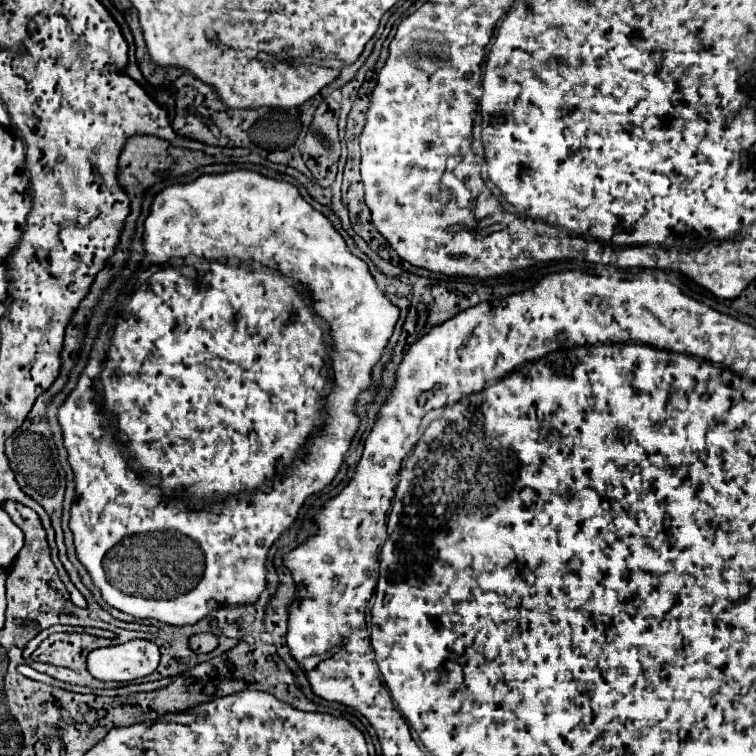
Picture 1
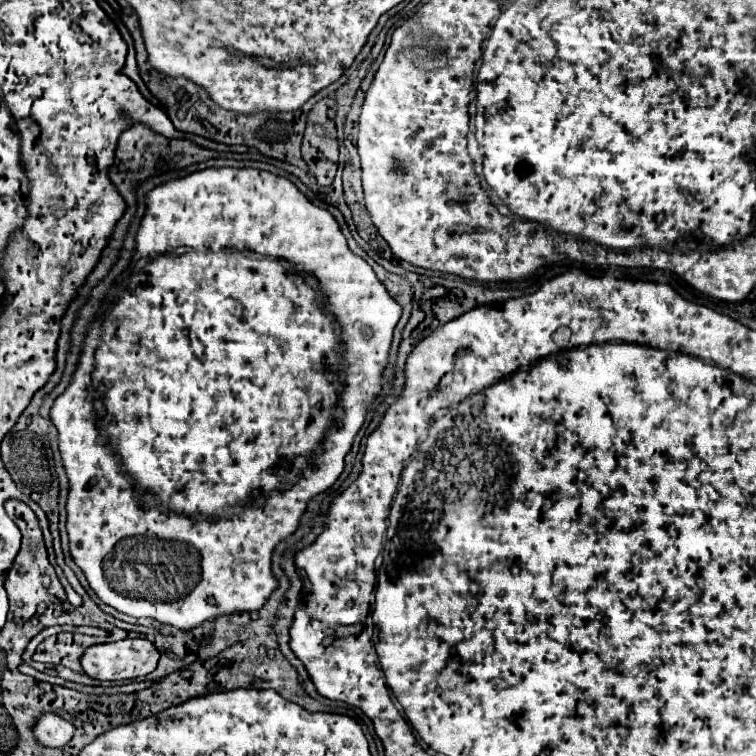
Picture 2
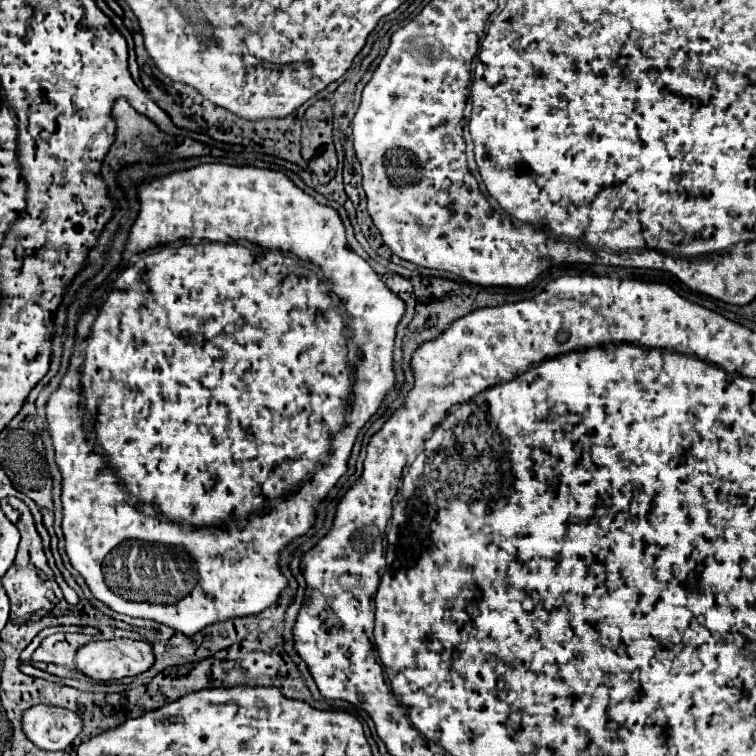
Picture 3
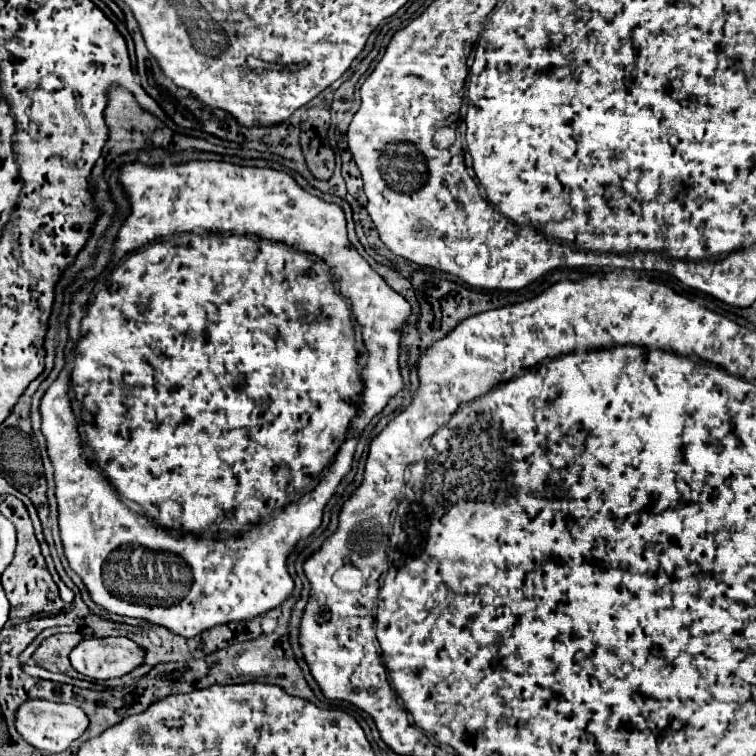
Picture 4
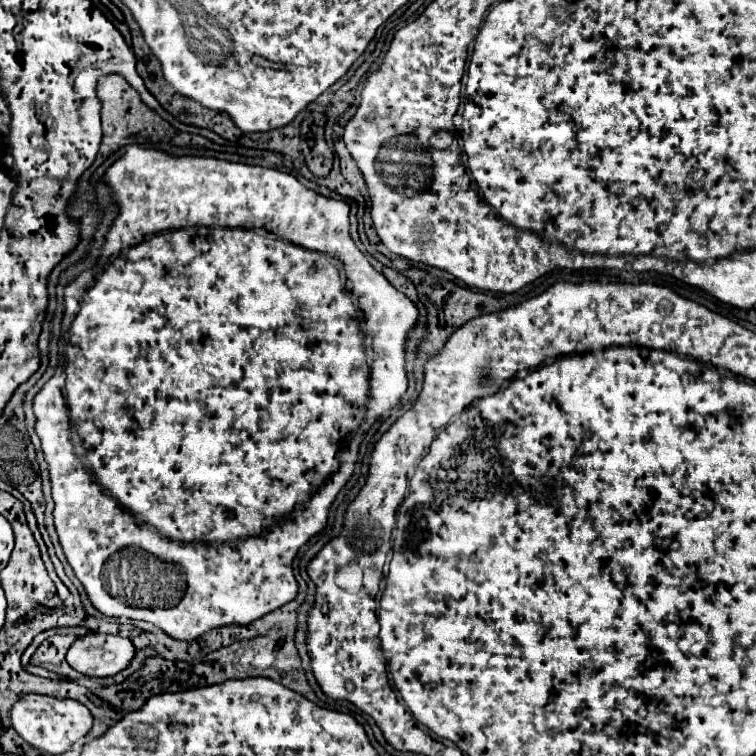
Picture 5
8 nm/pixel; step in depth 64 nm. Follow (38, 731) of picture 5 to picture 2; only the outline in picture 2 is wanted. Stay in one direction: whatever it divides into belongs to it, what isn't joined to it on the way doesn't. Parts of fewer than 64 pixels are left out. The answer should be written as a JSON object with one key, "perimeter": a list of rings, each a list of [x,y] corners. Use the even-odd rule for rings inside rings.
{"perimeter":[[[42,714],[34,726],[34,736],[44,746],[60,748],[68,744],[74,734],[74,724],[70,720],[62,720],[56,714]]]}

